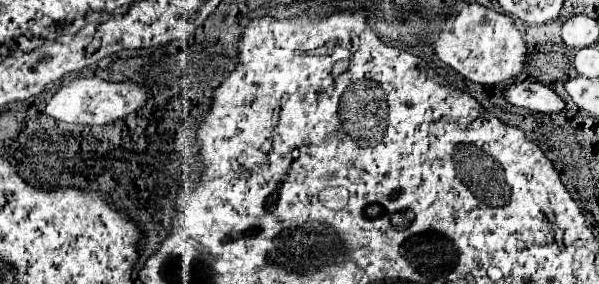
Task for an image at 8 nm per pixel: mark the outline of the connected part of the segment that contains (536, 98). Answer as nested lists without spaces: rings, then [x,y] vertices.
[[[523,80],[507,86],[503,90],[503,98],[519,108],[529,108],[535,112],[561,112],[565,108],[565,102],[545,84],[533,82],[533,80]]]

